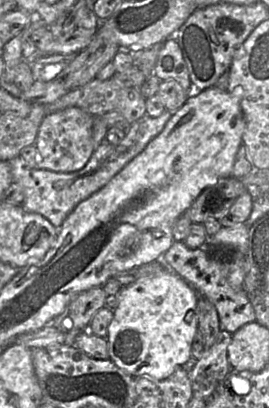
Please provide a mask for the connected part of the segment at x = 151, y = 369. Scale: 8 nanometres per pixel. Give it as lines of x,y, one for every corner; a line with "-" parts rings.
164,268
123,286
106,337
112,362
133,378
146,376
161,380
171,375
190,357
192,341
198,327
197,302
198,292
195,288
172,270

